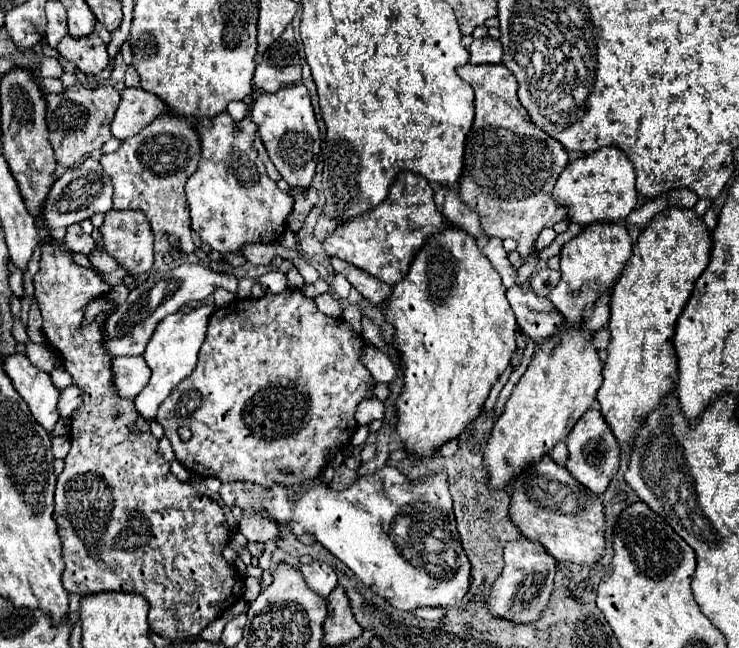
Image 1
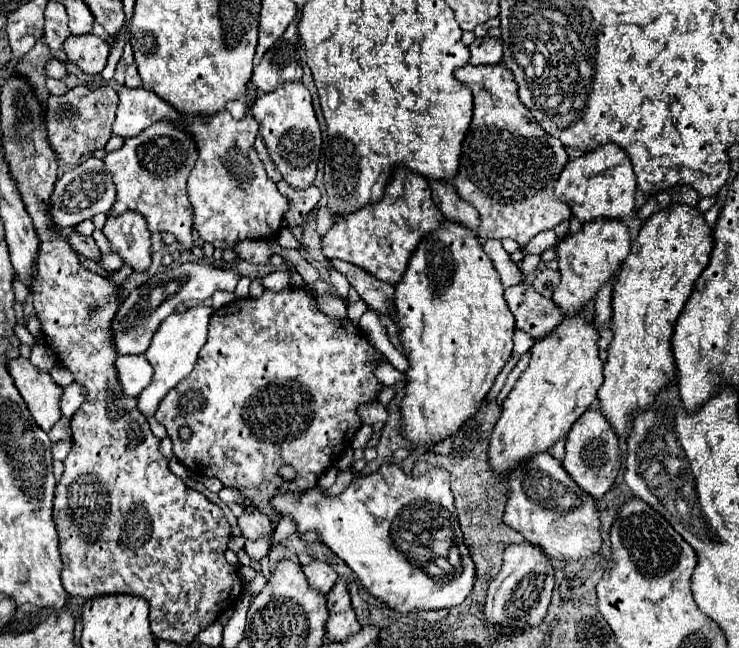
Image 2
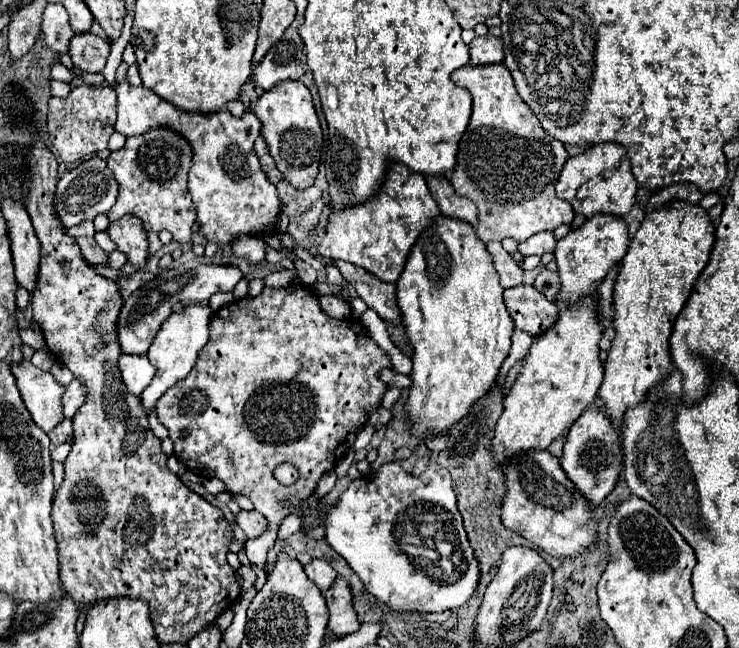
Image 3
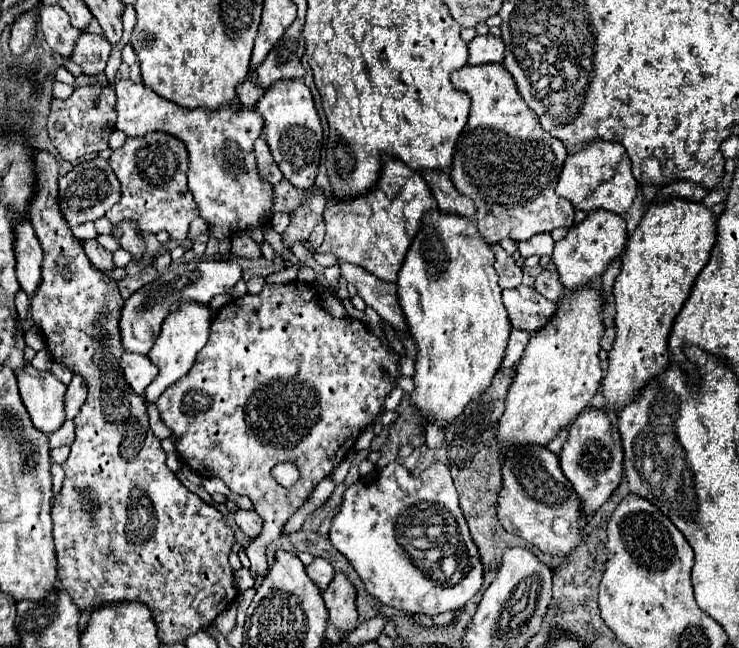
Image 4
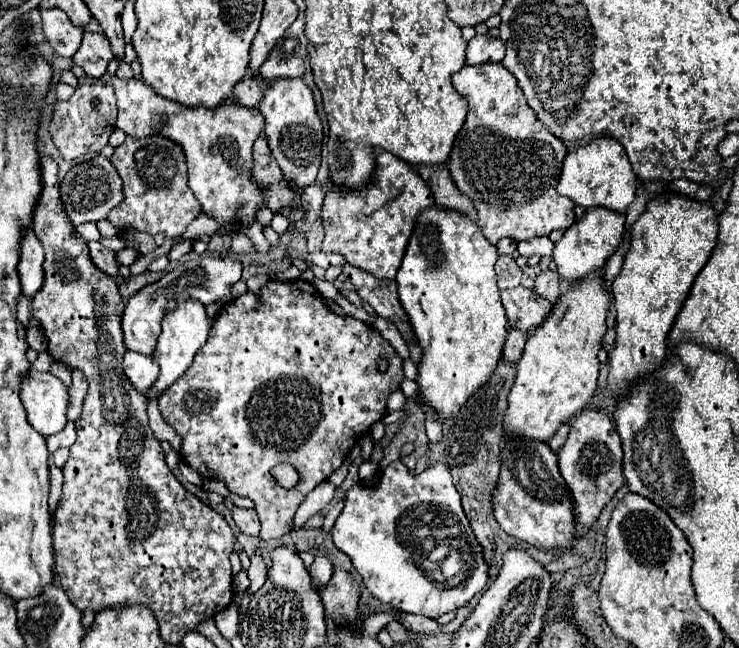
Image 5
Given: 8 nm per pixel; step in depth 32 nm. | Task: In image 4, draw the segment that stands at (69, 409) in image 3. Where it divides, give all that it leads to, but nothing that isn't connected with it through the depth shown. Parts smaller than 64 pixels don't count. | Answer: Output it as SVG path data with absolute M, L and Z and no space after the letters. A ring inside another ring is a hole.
M74 376L68 390L66 390L66 396L64 396L64 410L66 410L66 418L74 418L78 412L80 412L80 406L84 404L86 400L86 386L84 386L84 380L80 376Z

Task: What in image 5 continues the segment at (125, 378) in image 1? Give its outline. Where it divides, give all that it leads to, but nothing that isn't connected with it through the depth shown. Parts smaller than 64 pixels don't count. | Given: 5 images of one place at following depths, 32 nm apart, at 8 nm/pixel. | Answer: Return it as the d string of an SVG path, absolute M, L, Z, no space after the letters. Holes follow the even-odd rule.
M126 352L122 360L122 368L126 378L138 392L144 392L146 388L150 388L158 378L158 366L152 362L150 356L144 356L144 354Z

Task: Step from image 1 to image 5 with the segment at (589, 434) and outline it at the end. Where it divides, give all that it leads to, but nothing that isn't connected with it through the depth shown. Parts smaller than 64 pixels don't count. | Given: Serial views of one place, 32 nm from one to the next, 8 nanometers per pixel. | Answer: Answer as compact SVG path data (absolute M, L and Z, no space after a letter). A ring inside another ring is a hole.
M594 408L582 410L570 424L570 434L558 452L558 466L568 482L572 500L576 500L576 516L580 532L588 530L590 524L600 516L604 504L610 502L614 492L622 486L622 442L612 420Z

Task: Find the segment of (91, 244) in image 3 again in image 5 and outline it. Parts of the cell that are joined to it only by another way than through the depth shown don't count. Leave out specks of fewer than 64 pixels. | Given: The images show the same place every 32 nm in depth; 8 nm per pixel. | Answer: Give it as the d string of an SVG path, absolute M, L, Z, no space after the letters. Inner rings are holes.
M88 242L88 252L90 252L90 258L92 262L106 274L114 276L114 272L118 272L118 264L116 264L116 258L114 258L114 252L104 248L100 242Z

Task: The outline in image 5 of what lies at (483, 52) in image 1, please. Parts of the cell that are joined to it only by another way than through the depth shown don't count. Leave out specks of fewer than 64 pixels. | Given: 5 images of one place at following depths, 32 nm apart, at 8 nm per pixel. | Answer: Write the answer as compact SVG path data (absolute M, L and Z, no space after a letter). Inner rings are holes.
M474 36L468 42L466 50L466 62L468 64L486 64L486 62L502 62L504 58L504 44L500 38L492 36Z

